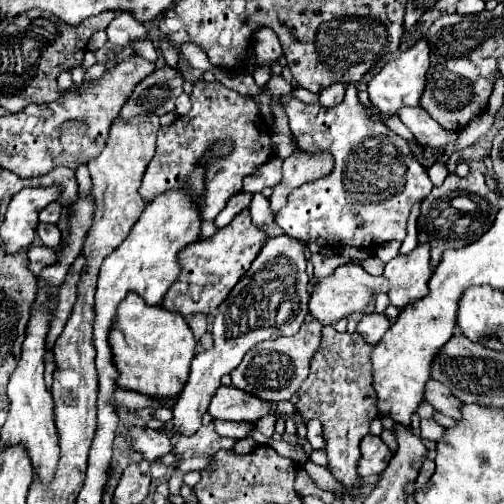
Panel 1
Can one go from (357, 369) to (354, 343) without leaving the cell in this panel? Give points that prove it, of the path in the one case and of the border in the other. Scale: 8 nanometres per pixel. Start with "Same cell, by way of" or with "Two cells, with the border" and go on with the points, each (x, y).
Same cell, by way of (359, 356)

